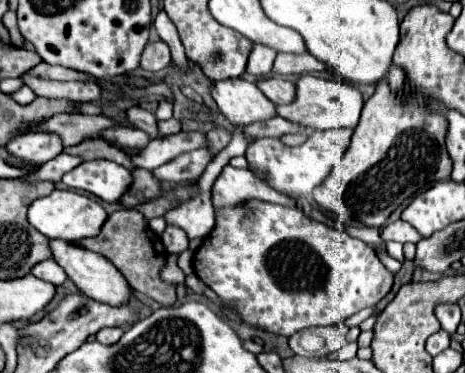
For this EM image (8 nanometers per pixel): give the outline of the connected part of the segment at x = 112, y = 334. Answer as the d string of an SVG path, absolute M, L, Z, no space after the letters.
M116 326L116 328L102 328L98 334L96 334L96 340L102 342L102 344L112 344L116 340L120 340L120 336L124 334L124 328Z

